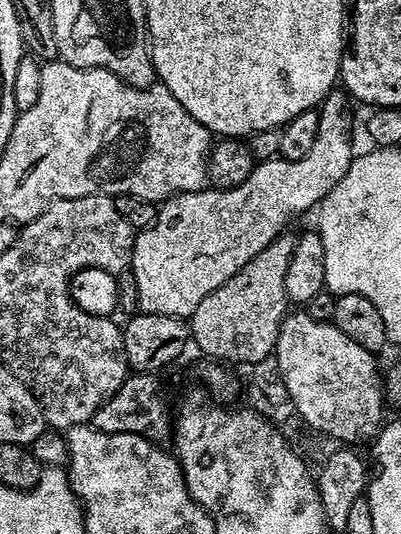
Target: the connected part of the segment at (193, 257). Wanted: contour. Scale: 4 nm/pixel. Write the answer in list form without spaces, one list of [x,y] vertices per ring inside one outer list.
[[[333,92],[320,103],[320,123],[318,137],[314,139],[314,148],[310,148],[310,156],[302,156],[302,160],[286,160],[281,157],[269,158],[257,164],[254,172],[238,188],[217,190],[205,188],[191,190],[185,194],[173,194],[157,209],[156,218],[151,226],[139,231],[132,243],[132,260],[130,273],[136,281],[134,301],[146,314],[161,314],[175,318],[191,319],[194,308],[210,296],[230,276],[237,274],[254,256],[266,248],[280,234],[289,229],[288,226],[299,214],[308,209],[319,207],[332,189],[346,176],[354,157],[352,150],[352,114],[348,111],[350,98],[347,93]]]

